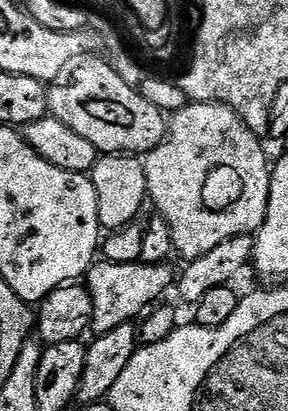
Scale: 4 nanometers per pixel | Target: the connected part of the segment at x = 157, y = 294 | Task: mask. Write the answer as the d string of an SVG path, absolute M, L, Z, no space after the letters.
M103 260L97 261L95 265L93 265L92 269L88 271L86 275L86 285L88 287L88 291L90 292L90 296L92 297L92 317L90 319L90 326L96 334L105 334L106 332L110 332L114 328L118 328L122 324L126 324L127 322L135 323L137 319L141 317L151 307L153 304L159 303L161 301L160 298L164 293L168 290L168 285L173 285L174 282L174 270L172 274L173 267L168 264L146 264L145 262L131 262L130 264L114 264L113 262L106 262Z

